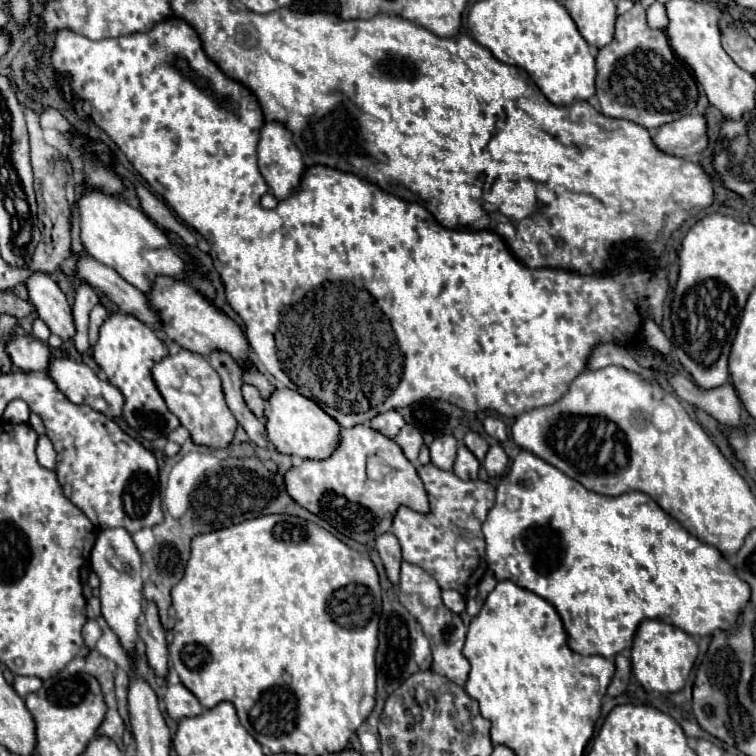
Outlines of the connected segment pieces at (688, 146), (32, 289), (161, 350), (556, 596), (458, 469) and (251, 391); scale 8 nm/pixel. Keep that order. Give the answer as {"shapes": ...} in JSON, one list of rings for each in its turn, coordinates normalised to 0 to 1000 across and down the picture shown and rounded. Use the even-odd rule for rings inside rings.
{"shapes":[[[[927,151],[903,153],[869,169],[861,183],[869,198],[898,209],[914,209],[935,193],[933,156]]],[[[46,360],[36,370],[36,384],[41,399],[49,407],[52,421],[65,431],[65,437],[75,442],[83,452],[97,450],[99,444],[97,413],[73,370],[67,370],[65,362]]],[[[160,413],[142,418],[142,423],[131,434],[131,450],[123,458],[126,479],[142,495],[144,505],[155,511],[165,524],[163,553],[192,582],[208,582],[213,577],[221,577],[237,563],[237,556],[224,545],[200,495],[200,487],[221,468],[224,468],[224,460],[208,444],[205,437],[200,437],[184,421],[173,415],[160,415]]],[[[689,595],[684,601],[684,606],[676,614],[676,622],[665,630],[665,635],[657,642],[655,669],[647,675],[647,683],[639,690],[639,709],[644,717],[644,746],[655,757],[655,765],[676,767],[676,770],[687,772],[689,778],[702,780],[710,788],[729,796],[739,807],[739,815],[745,817],[745,825],[750,828],[750,839],[755,839],[755,857],[771,868],[792,865],[792,868],[808,870],[808,868],[835,857],[843,828],[856,817],[872,817],[877,823],[888,823],[890,828],[909,833],[909,839],[914,839],[914,841],[938,841],[946,833],[964,833],[975,825],[978,810],[991,799],[991,791],[993,791],[993,778],[988,775],[988,770],[983,770],[975,762],[972,749],[967,749],[964,741],[946,722],[938,722],[938,720],[922,714],[919,709],[909,706],[909,701],[893,685],[888,685],[861,656],[856,656],[851,651],[829,651],[816,659],[787,653],[700,595]],[[673,659],[684,659],[687,667],[673,667]]],[[[607,590],[604,595],[604,608],[602,608],[602,619],[599,624],[612,632],[612,635],[628,635],[631,624],[634,624],[634,608],[623,601],[623,595],[618,595],[618,590]]],[[[321,508],[321,526],[327,532],[327,537],[332,540],[332,545],[340,550],[340,553],[348,553],[348,537],[351,537],[351,529],[345,526],[343,516],[332,508]]]]}

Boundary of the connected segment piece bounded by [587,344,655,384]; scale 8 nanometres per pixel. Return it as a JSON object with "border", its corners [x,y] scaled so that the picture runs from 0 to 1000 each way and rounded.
{"border":[[[813,455],[790,458],[790,460],[782,466],[782,474],[779,474],[776,483],[782,489],[787,489],[806,484],[806,481],[827,484],[827,487],[835,489],[835,492],[851,495],[858,508],[866,508],[866,489],[864,489],[864,487],[851,487],[827,460],[819,460],[819,458],[813,458]]]}

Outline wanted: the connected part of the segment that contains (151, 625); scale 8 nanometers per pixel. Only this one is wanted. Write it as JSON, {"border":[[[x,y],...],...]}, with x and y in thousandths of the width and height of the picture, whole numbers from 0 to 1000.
{"border":[[[194,796],[192,804],[192,825],[187,833],[187,847],[192,852],[192,862],[194,862],[194,876],[200,881],[200,886],[205,889],[205,894],[218,897],[224,889],[224,862],[221,862],[221,847],[218,847],[218,836],[210,825],[210,815],[208,815],[208,804],[202,796]]]}

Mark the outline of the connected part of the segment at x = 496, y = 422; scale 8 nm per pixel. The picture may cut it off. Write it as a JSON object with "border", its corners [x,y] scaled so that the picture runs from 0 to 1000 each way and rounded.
{"border":[[[644,550],[642,558],[639,558],[639,563],[642,563],[642,571],[644,571],[649,579],[660,582],[663,587],[671,582],[671,566],[668,566],[665,556],[652,553],[652,550]]]}

